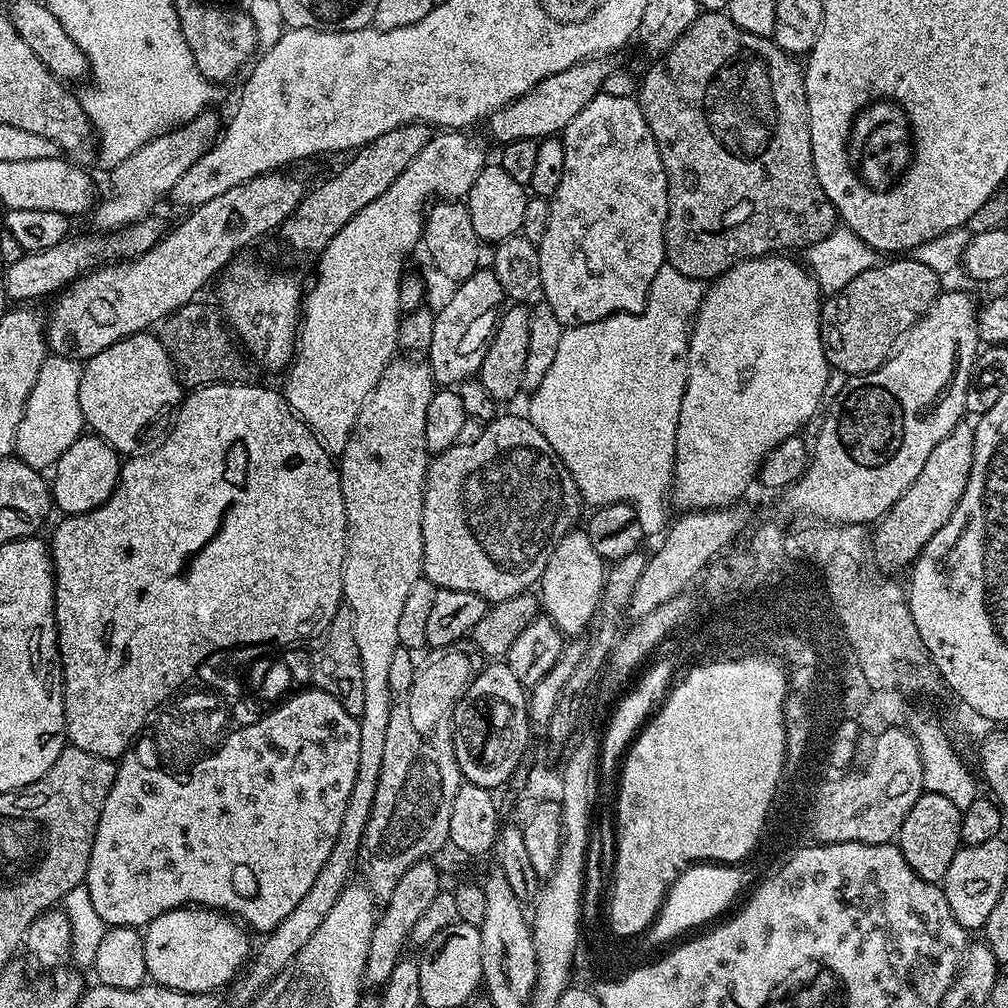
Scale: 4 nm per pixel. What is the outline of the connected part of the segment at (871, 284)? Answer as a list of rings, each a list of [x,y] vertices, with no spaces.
[[[892,258],[889,264],[877,263],[876,267],[858,274],[841,292],[829,295],[820,310],[820,337],[829,365],[845,377],[865,376],[875,368],[881,368],[892,355],[898,341],[911,330],[920,317],[931,308],[937,296],[941,295],[941,273],[922,266],[914,258]]]

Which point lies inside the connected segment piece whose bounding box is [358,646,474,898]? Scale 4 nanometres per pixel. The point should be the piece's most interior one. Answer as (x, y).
(410, 818)

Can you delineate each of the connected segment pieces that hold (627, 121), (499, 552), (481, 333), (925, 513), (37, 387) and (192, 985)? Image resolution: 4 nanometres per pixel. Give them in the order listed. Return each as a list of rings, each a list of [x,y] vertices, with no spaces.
[[[603,92],[596,95],[590,103],[588,103],[578,114],[574,114],[574,118],[570,118],[570,122],[565,126],[562,133],[564,141],[564,149],[566,150],[566,171],[562,174],[562,182],[558,182],[558,190],[555,196],[551,197],[550,203],[550,222],[546,226],[546,234],[538,241],[538,262],[540,263],[540,292],[542,293],[543,303],[550,306],[550,310],[554,310],[554,315],[558,317],[558,322],[562,322],[565,328],[573,328],[574,326],[582,326],[590,322],[598,322],[605,320],[607,316],[613,316],[619,312],[642,312],[648,304],[648,295],[650,294],[650,286],[654,282],[654,274],[658,274],[658,270],[666,262],[664,259],[664,227],[666,226],[666,218],[668,217],[668,183],[666,182],[666,170],[662,166],[662,158],[658,154],[658,146],[654,142],[654,134],[650,134],[650,126],[646,122],[646,118],[642,114],[639,101],[635,97],[627,96],[626,98],[615,97],[614,95],[606,95]]]
[[[497,415],[483,425],[483,435],[469,445],[455,443],[442,453],[433,455],[428,465],[428,482],[424,485],[424,509],[422,510],[422,542],[424,543],[423,579],[429,580],[437,588],[450,590],[466,590],[470,594],[478,594],[489,602],[509,600],[515,596],[527,593],[528,588],[539,581],[540,575],[546,570],[554,546],[565,534],[577,527],[576,519],[582,509],[582,497],[570,470],[561,464],[554,454],[550,442],[542,438],[542,434],[532,425],[532,421],[520,416]]]
[[[481,266],[468,280],[459,281],[455,288],[456,293],[435,313],[432,340],[426,351],[433,381],[440,386],[456,386],[461,380],[479,373],[492,333],[496,331],[500,303],[506,300],[502,282],[498,282],[495,272],[488,266]]]
[[[961,422],[934,446],[930,458],[926,458],[926,466],[922,466],[918,478],[910,482],[910,486],[900,495],[898,502],[884,516],[880,517],[876,528],[876,556],[884,568],[904,568],[916,560],[920,552],[946,526],[950,514],[954,514],[954,506],[962,498],[962,490],[966,490],[966,482],[970,478],[970,466],[974,454],[975,427],[971,423]]]
[[[55,354],[45,355],[28,400],[24,404],[24,417],[16,431],[19,459],[37,470],[51,469],[55,460],[85,431],[82,406],[78,406],[78,386],[81,365],[75,360]]]
[[[175,908],[154,918],[143,929],[146,970],[155,983],[167,988],[183,992],[216,992],[235,976],[247,958],[247,934],[231,915],[217,909]]]

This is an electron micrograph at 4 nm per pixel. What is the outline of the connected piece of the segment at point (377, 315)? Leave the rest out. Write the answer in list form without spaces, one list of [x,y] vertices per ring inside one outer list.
[[[444,130],[433,135],[432,140],[426,142],[426,146],[398,175],[390,188],[364,209],[358,210],[318,253],[320,269],[316,272],[316,285],[309,292],[307,289],[302,300],[302,319],[298,325],[294,359],[287,369],[288,381],[282,385],[282,391],[292,411],[308,425],[327,452],[339,454],[346,450],[346,442],[350,442],[350,434],[362,406],[375,390],[388,365],[393,363],[395,356],[392,355],[398,352],[397,340],[402,317],[399,282],[406,268],[404,259],[408,251],[421,243],[426,205],[433,198],[456,202],[467,197],[478,174],[482,174],[488,163],[483,146],[471,140],[463,131]]]

